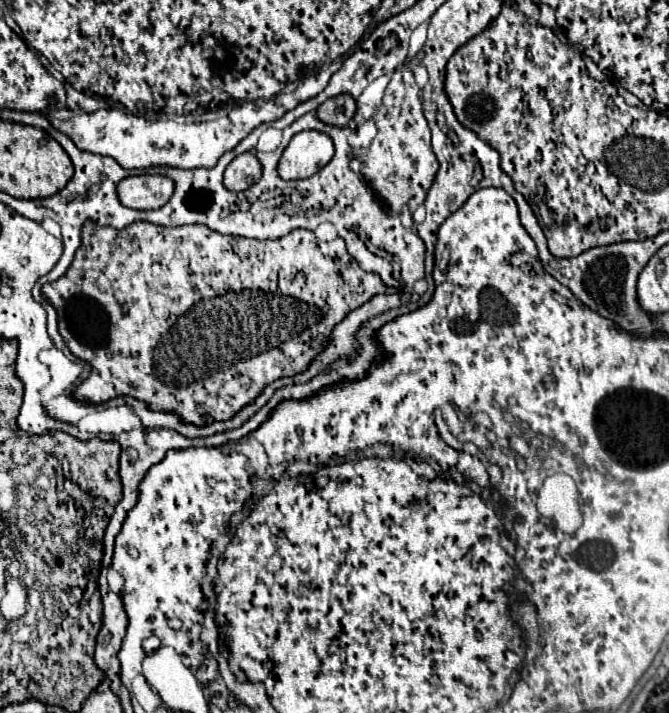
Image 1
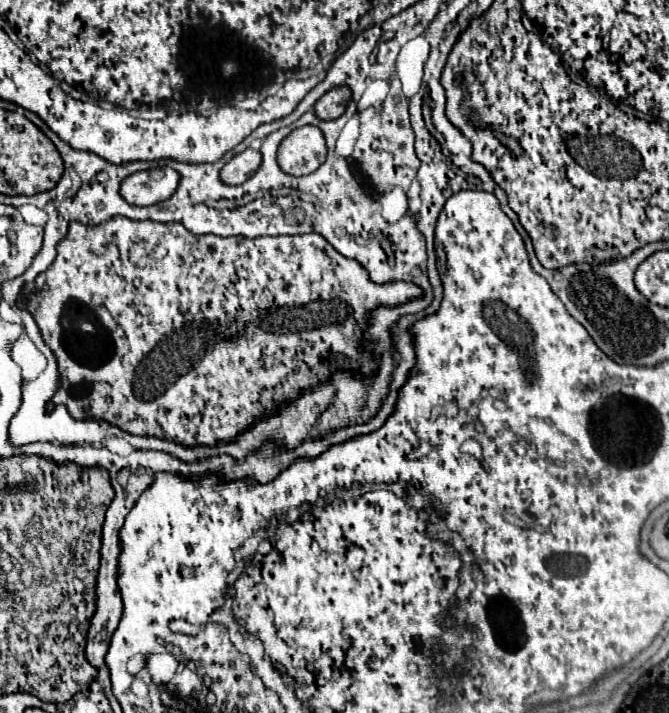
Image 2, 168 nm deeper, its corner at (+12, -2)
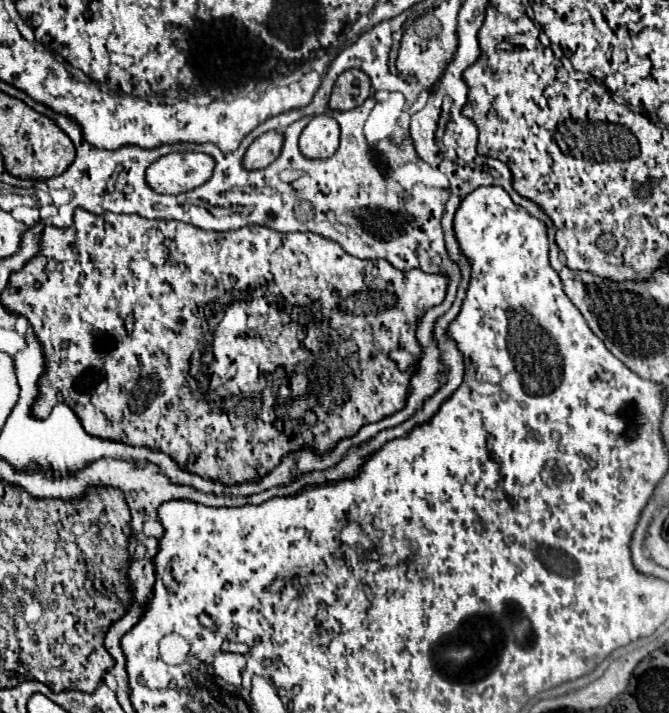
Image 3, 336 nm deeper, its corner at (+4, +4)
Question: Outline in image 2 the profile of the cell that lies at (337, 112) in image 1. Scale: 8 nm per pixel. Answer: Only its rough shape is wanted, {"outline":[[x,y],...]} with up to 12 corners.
{"outline":[[348,86],[326,92],[314,106],[320,120],[344,114],[352,98]]}

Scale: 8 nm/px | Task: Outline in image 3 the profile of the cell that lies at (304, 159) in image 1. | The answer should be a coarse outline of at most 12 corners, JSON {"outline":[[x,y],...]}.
{"outline":[[314,116],[300,134],[310,160],[338,150],[340,128],[332,116]]}

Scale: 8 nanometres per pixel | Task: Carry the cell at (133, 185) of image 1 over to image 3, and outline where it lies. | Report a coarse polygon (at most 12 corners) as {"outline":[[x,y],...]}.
{"outline":[[174,152],[150,164],[146,182],[158,194],[204,184],[212,158]]}

